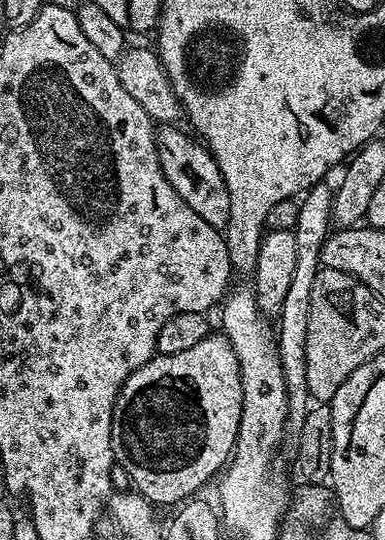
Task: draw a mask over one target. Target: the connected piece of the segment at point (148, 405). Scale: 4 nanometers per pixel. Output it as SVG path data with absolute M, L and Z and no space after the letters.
M222 334L206 336L201 338L201 342L197 342L197 346L193 346L190 350L185 350L181 354L169 354L168 356L156 354L151 357L149 362L145 362L145 366L133 370L133 374L129 374L129 378L121 386L121 390L115 399L113 422L111 423L111 449L115 455L115 463L120 469L123 467L124 474L131 479L130 487L138 492L140 496L144 496L150 504L156 506L162 506L162 504L178 506L183 501L192 499L198 493L195 491L202 484L209 483L211 479L214 481L224 471L225 465L230 461L232 452L235 451L235 439L239 433L242 405L241 370L237 362L237 354L233 350L233 346L227 336Z

